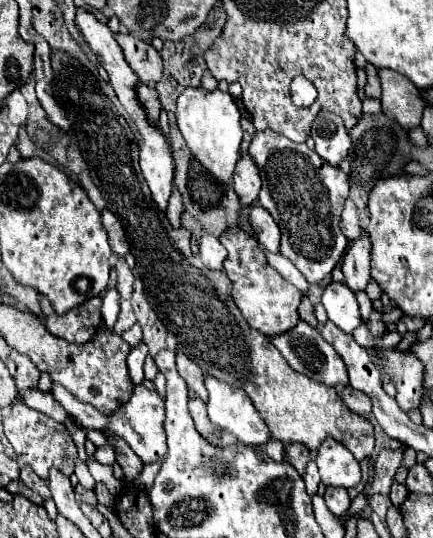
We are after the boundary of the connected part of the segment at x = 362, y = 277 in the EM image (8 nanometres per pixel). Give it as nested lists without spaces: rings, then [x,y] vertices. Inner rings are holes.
[[[364,231],[356,243],[352,243],[344,255],[342,271],[346,275],[346,285],[352,291],[360,291],[370,281],[370,239]]]

